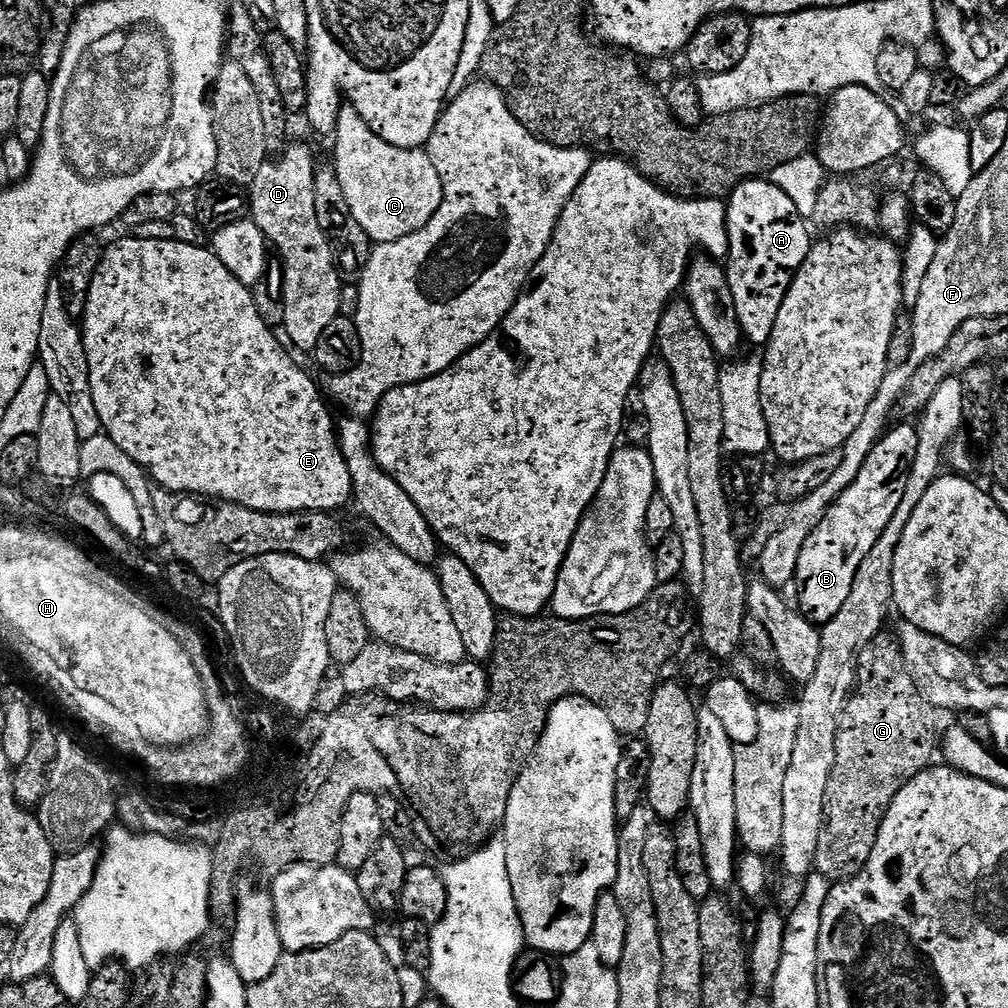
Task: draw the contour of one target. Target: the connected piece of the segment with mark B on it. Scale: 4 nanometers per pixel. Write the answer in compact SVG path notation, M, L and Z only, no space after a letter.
M904 422L908 424L900 424L889 427L881 436L879 442L874 446L874 450L870 450L870 458L866 458L866 462L862 466L862 470L858 470L858 478L854 478L854 482L850 482L850 486L844 491L844 493L836 499L826 510L825 516L822 518L822 522L817 526L809 536L809 540L802 548L801 556L797 558L797 570L794 581L794 589L796 588L796 596L800 599L798 603L798 610L811 624L817 626L823 626L830 622L830 618L834 618L834 614L838 614L838 610L842 610L842 606L846 602L846 598L850 598L850 590L854 586L854 578L858 574L858 566L862 566L862 558L866 558L866 554L870 554L870 550L874 550L874 542L878 542L878 538L882 538L882 534L886 530L886 526L890 526L890 518L894 518L894 510L898 510L898 506L902 502L902 494L906 490L908 485L908 475L910 470L914 466L914 458L918 454L918 428L915 423Z

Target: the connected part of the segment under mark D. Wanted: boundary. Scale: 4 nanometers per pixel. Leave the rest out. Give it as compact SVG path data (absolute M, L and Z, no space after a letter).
M296 144L284 152L284 157L277 164L265 162L262 170L258 170L258 178L250 185L250 216L262 230L264 239L273 249L276 248L278 259L284 265L284 322L282 332L285 332L302 351L315 353L318 338L322 338L326 326L341 315L340 279L342 273L336 266L336 258L332 254L332 241L329 240L326 229L321 226L318 210L314 202L316 193L316 174L318 163L312 157L312 152L304 144Z

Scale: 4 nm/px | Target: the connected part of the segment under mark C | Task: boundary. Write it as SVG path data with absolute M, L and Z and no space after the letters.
M351 106L341 107L334 139L334 171L350 205L350 216L373 245L398 242L398 238L422 230L422 226L434 218L438 206L442 206L444 187L427 151L390 146L390 142L378 138L378 134L366 126L358 110Z

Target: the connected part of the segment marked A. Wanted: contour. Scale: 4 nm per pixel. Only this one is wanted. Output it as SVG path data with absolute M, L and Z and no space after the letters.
M771 179L743 180L733 188L726 200L728 210L728 255L726 271L730 290L734 290L734 306L738 310L738 322L743 339L752 344L767 345L772 337L778 310L788 293L788 287L796 277L796 271L804 265L814 243L808 233L809 221L798 210L798 206Z

